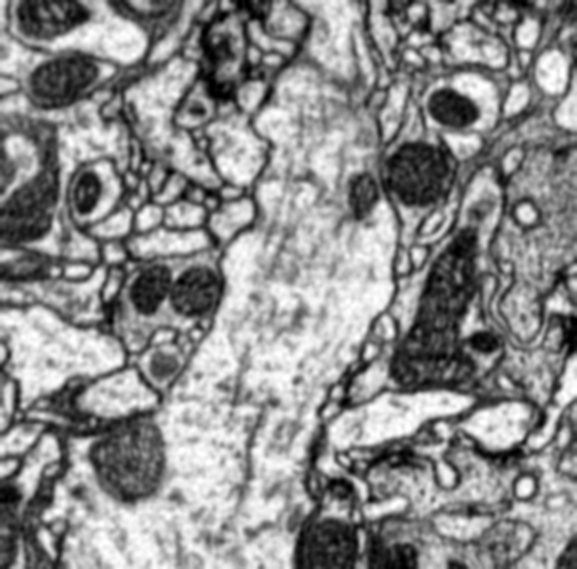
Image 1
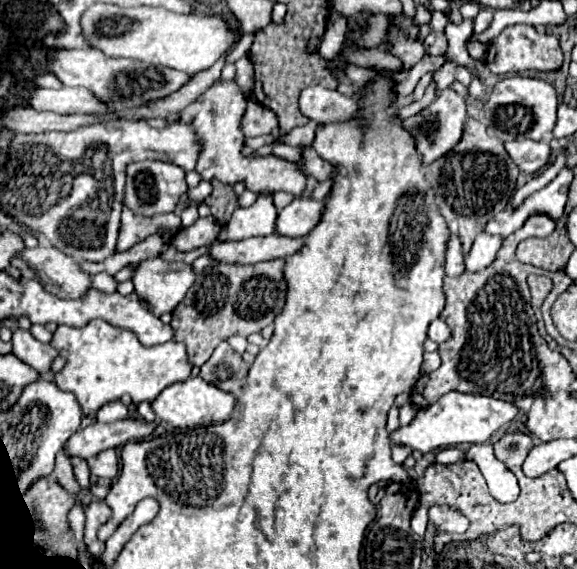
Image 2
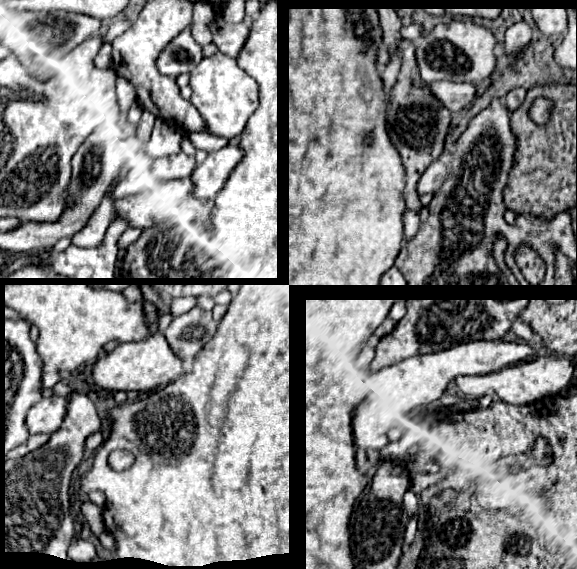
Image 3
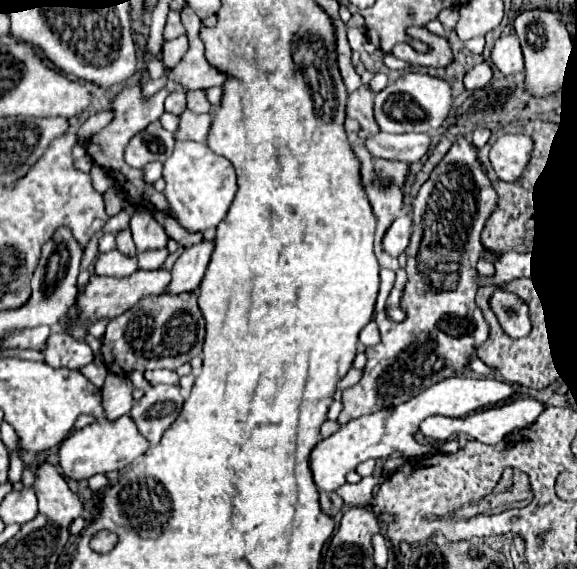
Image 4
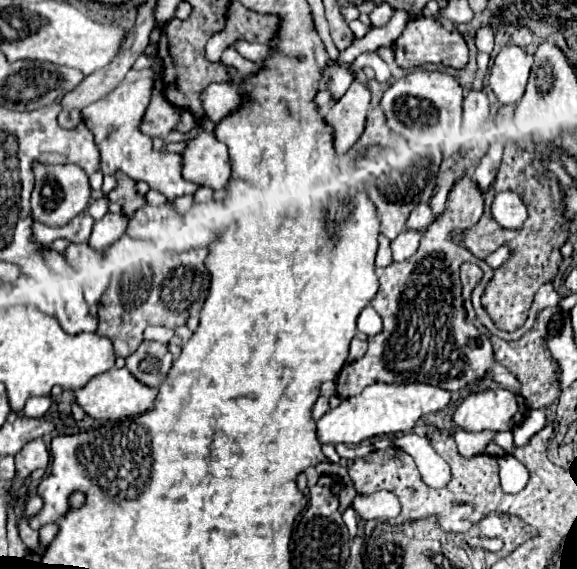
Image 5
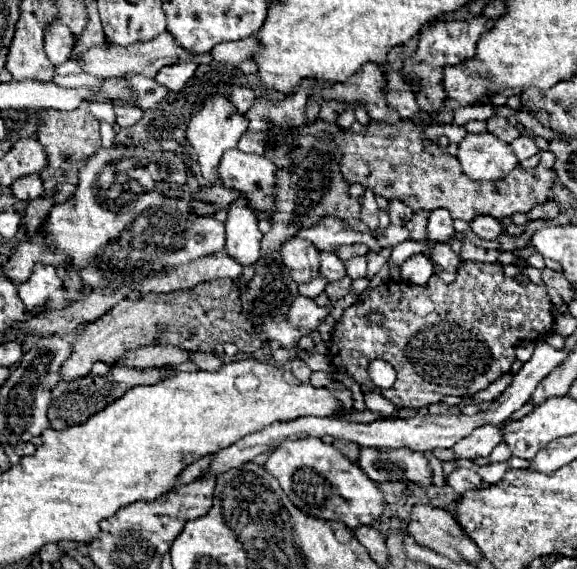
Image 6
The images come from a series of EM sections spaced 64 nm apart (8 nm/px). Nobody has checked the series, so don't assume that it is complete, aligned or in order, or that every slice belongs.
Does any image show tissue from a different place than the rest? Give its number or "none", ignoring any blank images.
6

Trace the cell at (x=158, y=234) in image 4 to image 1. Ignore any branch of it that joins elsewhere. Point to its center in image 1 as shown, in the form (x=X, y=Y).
(x=174, y=189)

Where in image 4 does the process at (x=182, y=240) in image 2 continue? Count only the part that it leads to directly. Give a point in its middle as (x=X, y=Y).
(x=125, y=243)

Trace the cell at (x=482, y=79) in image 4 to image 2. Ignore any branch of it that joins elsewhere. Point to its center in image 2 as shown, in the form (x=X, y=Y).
(x=569, y=118)

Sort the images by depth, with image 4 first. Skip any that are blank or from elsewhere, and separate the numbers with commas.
4, 3, 1, 5, 2

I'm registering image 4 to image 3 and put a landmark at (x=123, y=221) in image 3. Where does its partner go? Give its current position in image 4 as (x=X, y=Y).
(x=98, y=305)

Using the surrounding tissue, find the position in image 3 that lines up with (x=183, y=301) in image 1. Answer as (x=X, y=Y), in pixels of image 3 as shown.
(x=196, y=260)

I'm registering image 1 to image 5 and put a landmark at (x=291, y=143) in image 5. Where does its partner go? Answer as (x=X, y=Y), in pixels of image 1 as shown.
(x=331, y=139)

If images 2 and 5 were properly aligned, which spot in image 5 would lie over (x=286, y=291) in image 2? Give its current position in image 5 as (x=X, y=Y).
(x=215, y=280)

